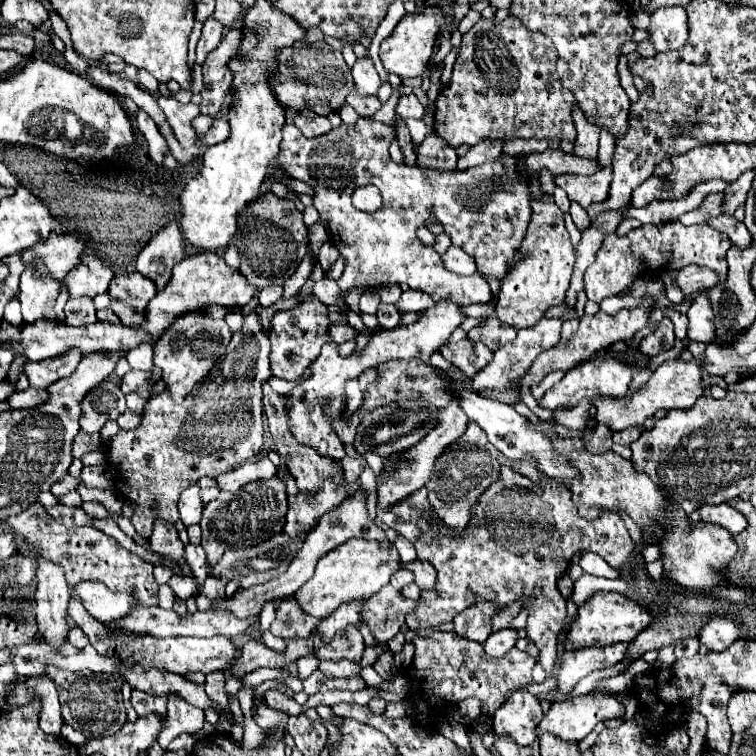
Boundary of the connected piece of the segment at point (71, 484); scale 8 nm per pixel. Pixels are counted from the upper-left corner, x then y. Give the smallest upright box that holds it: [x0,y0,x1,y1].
[50,474,80,496]

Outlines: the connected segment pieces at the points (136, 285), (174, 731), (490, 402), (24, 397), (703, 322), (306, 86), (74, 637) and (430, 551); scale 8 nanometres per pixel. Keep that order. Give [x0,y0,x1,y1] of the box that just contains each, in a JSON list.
[[109,273,155,327],[157,693,205,751],[455,385,577,479],[7,387,45,409],[687,293,713,341],[273,39,353,115],[67,627,89,649],[379,467,635,675]]

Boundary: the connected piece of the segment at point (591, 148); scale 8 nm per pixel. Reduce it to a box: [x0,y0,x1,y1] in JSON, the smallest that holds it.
[573,105,599,157]

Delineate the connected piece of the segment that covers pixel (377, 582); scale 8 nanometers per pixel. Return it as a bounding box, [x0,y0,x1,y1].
[293,539,399,617]

